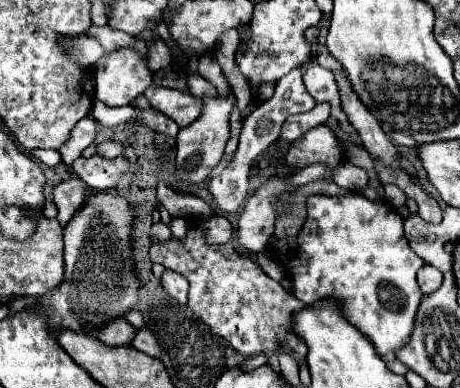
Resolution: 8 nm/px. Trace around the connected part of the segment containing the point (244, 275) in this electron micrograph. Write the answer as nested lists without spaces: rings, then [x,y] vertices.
[[[192,226],[188,228],[186,242],[172,238],[166,244],[156,244],[150,248],[150,258],[188,278],[188,308],[218,336],[226,338],[240,354],[252,356],[282,344],[294,352],[298,362],[306,358],[306,344],[292,330],[294,312],[300,312],[306,306],[294,294],[288,294],[280,282],[268,278],[256,262],[240,256],[232,242],[208,246],[202,228]]]

